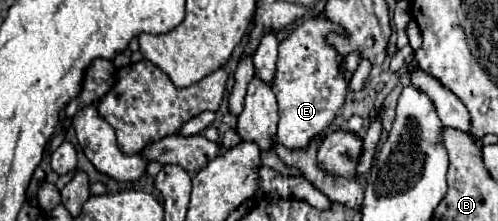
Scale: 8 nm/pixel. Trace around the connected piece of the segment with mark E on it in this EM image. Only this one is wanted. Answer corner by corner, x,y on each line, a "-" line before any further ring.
324,16
304,20
280,46
278,46
278,68
272,90
278,98
278,134
276,142
290,148
302,150
308,144
326,134
330,122
336,118
344,104
348,84
338,70
338,54
326,44
326,34
336,30

